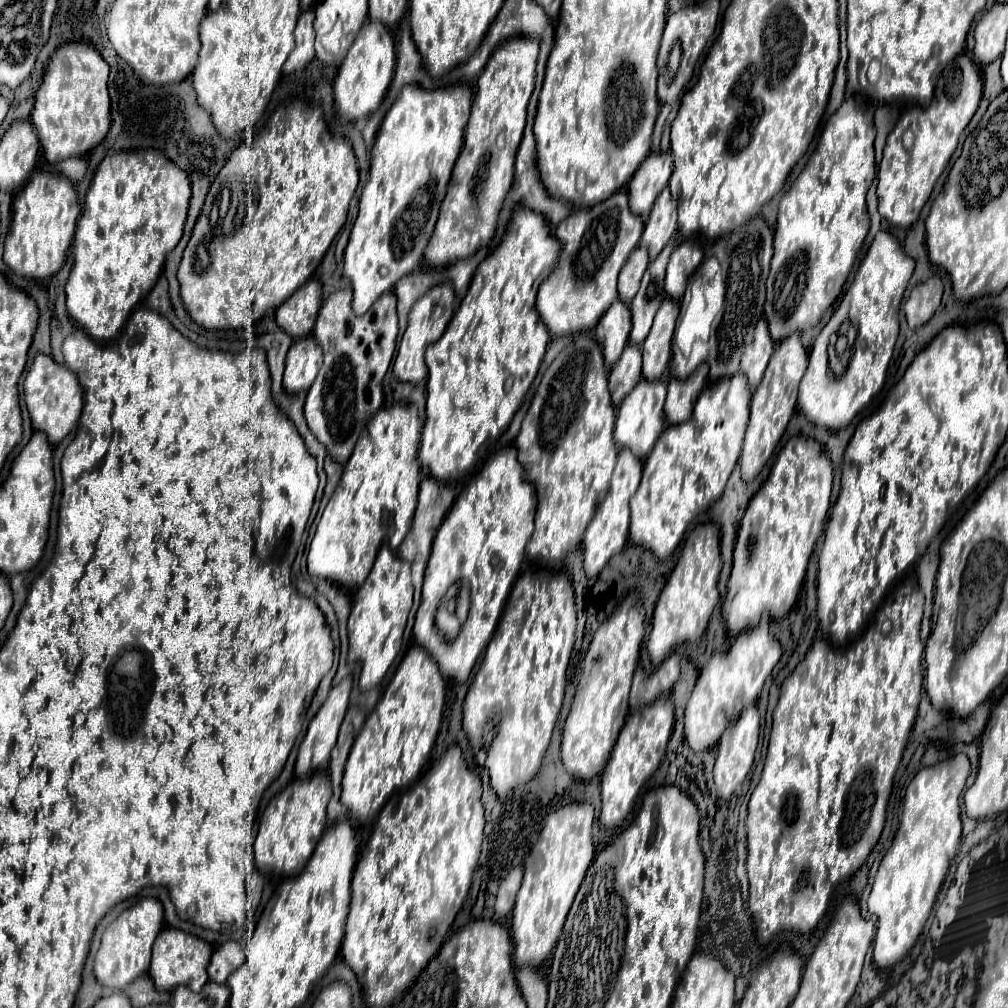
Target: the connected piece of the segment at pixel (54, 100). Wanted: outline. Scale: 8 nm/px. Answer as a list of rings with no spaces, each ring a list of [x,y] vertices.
[[[70,43],[56,49],[46,67],[30,115],[30,123],[40,137],[44,157],[50,163],[84,157],[106,137],[110,129],[110,99],[106,83],[108,63],[92,45]]]

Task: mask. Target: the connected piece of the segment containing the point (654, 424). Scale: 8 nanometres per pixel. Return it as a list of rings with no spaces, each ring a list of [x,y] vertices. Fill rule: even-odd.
[[[668,375],[662,381],[640,381],[628,395],[626,401],[622,401],[620,409],[618,409],[618,417],[616,417],[616,425],[614,425],[614,441],[618,447],[626,447],[630,449],[634,455],[638,455],[640,459],[646,459],[650,449],[654,447],[656,439],[660,437],[662,429],[664,429],[664,399],[666,399],[666,383]]]

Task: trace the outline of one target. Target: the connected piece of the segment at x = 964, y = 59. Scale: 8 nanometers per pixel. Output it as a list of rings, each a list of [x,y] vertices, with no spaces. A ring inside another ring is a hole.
[[[964,53],[958,55],[938,79],[936,93],[928,109],[920,111],[920,107],[912,107],[900,117],[884,147],[884,157],[878,169],[878,213],[896,227],[908,229],[918,221],[922,207],[932,195],[934,183],[946,169],[952,153],[958,147],[962,131],[978,109],[982,97],[982,77],[974,61]],[[906,129],[914,133],[914,143],[910,147],[904,147],[902,143],[902,135]]]

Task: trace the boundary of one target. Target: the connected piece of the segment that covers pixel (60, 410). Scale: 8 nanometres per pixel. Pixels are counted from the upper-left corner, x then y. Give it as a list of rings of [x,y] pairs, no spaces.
[[[38,353],[24,381],[24,401],[36,431],[46,433],[50,445],[58,445],[80,421],[84,407],[84,391],[78,377],[64,365],[58,365],[52,357]]]

